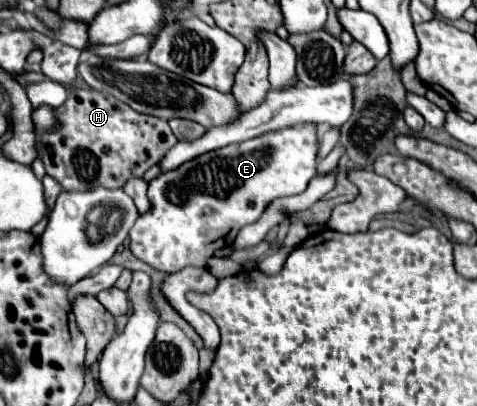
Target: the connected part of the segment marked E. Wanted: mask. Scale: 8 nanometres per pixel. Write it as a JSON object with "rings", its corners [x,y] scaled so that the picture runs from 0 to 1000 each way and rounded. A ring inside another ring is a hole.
{"rings":[[[595,315],[516,345],[499,355],[495,369],[423,379],[361,424],[335,429],[310,453],[310,493],[319,507],[314,522],[294,532],[277,557],[270,606],[281,631],[319,660],[348,675],[365,670],[344,685],[335,714],[348,744],[403,798],[428,857],[457,855],[461,813],[453,793],[432,768],[407,759],[386,724],[394,714],[440,719],[444,704],[453,704],[457,690],[428,665],[432,640],[444,635],[455,611],[484,606],[499,567],[537,547],[574,488],[637,473],[646,448],[662,433],[662,384],[662,315]]]}

